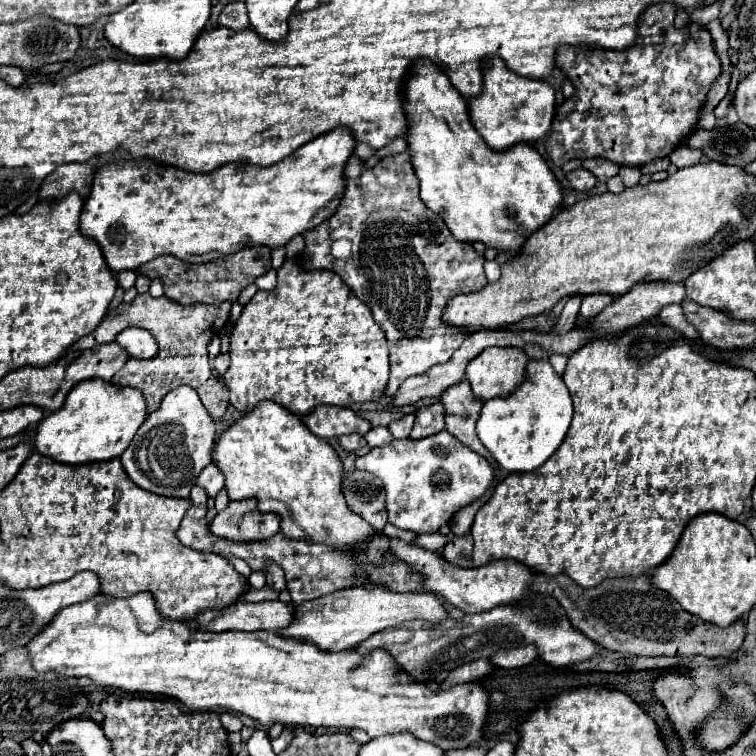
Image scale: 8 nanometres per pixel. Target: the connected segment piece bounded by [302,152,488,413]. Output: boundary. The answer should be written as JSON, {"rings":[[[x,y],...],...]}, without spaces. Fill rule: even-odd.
{"rings":[[[408,152],[394,154],[394,156],[384,156],[368,168],[362,158],[352,156],[346,164],[346,194],[342,196],[338,212],[326,220],[324,224],[316,226],[314,230],[306,232],[306,248],[302,254],[302,266],[306,270],[332,270],[336,272],[348,288],[372,310],[376,324],[384,330],[388,338],[388,348],[390,348],[390,380],[386,386],[386,395],[383,395],[375,402],[363,404],[352,404],[348,406],[358,413],[361,410],[374,411],[384,410],[387,407],[389,397],[394,396],[398,386],[410,378],[424,374],[428,368],[434,364],[444,364],[450,360],[454,350],[460,348],[462,340],[466,338],[464,332],[446,326],[440,316],[446,306],[446,302],[456,296],[456,294],[468,294],[482,290],[488,280],[484,274],[484,256],[478,254],[472,244],[460,244],[452,236],[452,232],[446,228],[444,220],[436,216],[436,212],[428,210],[424,202],[420,200],[418,194],[418,178],[412,170],[410,156]],[[338,238],[348,238],[352,242],[352,252],[348,258],[334,260],[330,254],[330,246]]]}

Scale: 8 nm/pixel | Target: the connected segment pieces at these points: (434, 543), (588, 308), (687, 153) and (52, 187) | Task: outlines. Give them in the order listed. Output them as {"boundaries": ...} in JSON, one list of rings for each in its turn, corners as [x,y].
{"boundaries":[[[[436,532],[436,534],[424,534],[424,536],[416,536],[416,540],[414,540],[414,542],[416,542],[416,544],[420,544],[420,546],[424,546],[426,550],[436,552],[436,550],[442,550],[442,548],[446,546],[448,538]]],[[[600,292],[600,294],[590,294],[590,296],[584,296],[582,298],[582,308],[580,308],[580,316],[584,318],[584,320],[588,320],[588,318],[594,318],[602,308],[606,308],[610,302],[612,302],[614,298],[612,296],[608,296],[608,294],[604,294],[604,292]]],[[[678,146],[678,148],[668,156],[668,160],[670,160],[674,166],[684,168],[684,166],[694,166],[694,164],[698,164],[698,162],[702,160],[702,154],[696,152],[696,150],[692,150],[692,148],[688,148],[688,146]]],[[[64,164],[44,180],[42,198],[62,198],[72,190],[82,198],[88,198],[94,174],[96,168],[92,168],[90,164]]]]}

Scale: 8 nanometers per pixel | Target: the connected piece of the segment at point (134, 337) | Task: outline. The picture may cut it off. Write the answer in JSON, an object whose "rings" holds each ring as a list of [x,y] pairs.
{"rings":[[[126,328],[116,336],[116,342],[124,346],[132,358],[152,358],[158,354],[158,344],[152,334],[140,328]]]}

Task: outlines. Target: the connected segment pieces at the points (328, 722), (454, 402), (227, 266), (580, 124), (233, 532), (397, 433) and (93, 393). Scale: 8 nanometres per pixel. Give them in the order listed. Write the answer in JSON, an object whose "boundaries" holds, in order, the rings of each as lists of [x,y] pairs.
{"boundaries":[[[[140,592],[134,594],[130,598],[112,598],[112,596],[102,596],[96,594],[94,598],[76,604],[76,606],[68,606],[62,612],[58,612],[58,616],[48,624],[48,628],[44,628],[36,638],[32,638],[32,642],[26,646],[32,658],[32,664],[38,672],[48,672],[54,670],[58,674],[64,676],[88,676],[92,682],[96,682],[98,686],[114,686],[114,688],[122,688],[128,694],[134,692],[150,692],[150,694],[164,694],[164,696],[172,696],[176,700],[180,700],[182,704],[186,704],[190,710],[210,710],[210,708],[226,708],[244,716],[250,716],[254,720],[258,720],[260,724],[274,724],[274,722],[282,722],[282,724],[298,724],[298,726],[312,726],[312,728],[360,728],[364,730],[370,738],[378,738],[384,734],[392,734],[392,732],[412,732],[416,738],[432,742],[444,750],[450,748],[468,748],[472,746],[476,740],[480,740],[482,736],[482,726],[486,722],[488,716],[488,694],[480,684],[468,682],[468,684],[458,684],[452,686],[448,690],[438,690],[434,692],[428,684],[422,682],[414,682],[406,672],[398,670],[398,666],[394,664],[392,656],[388,652],[382,650],[374,650],[370,656],[362,656],[356,650],[342,650],[342,652],[322,652],[318,650],[314,644],[306,644],[306,642],[298,642],[298,640],[290,640],[290,638],[282,638],[278,634],[272,632],[222,632],[222,634],[214,634],[214,632],[200,632],[200,630],[190,630],[186,624],[182,622],[172,622],[172,620],[164,620],[158,612],[156,612],[156,604],[152,594],[148,592]]],[[[460,382],[456,386],[450,386],[442,394],[442,404],[446,408],[446,430],[452,436],[456,436],[464,446],[472,448],[494,466],[494,472],[498,474],[494,480],[494,486],[496,486],[504,478],[504,472],[496,466],[496,460],[492,458],[492,454],[484,448],[484,444],[476,436],[476,422],[482,410],[482,400],[478,400],[472,394],[468,382]]],[[[254,246],[244,248],[236,254],[222,256],[218,260],[206,262],[206,264],[190,264],[176,260],[174,256],[160,256],[148,264],[142,264],[136,272],[148,276],[150,280],[160,278],[164,284],[164,294],[178,304],[222,304],[222,302],[236,302],[238,294],[248,286],[254,284],[254,280],[270,270],[270,248]]],[[[650,4],[638,20],[636,42],[626,50],[604,50],[600,46],[558,48],[556,66],[572,80],[576,96],[558,106],[552,132],[546,138],[546,152],[556,166],[574,158],[606,158],[618,166],[644,166],[656,158],[666,158],[696,128],[698,112],[722,66],[710,32],[694,22],[690,22],[692,26],[674,28],[674,10],[674,4]]],[[[256,500],[228,502],[228,506],[218,512],[210,522],[210,532],[222,538],[250,542],[274,536],[280,530],[280,516],[274,512],[260,512]]],[[[404,414],[402,418],[390,422],[390,432],[394,438],[408,438],[410,436],[410,430],[412,430],[412,424],[414,424],[414,414]]],[[[84,380],[72,388],[58,412],[40,420],[34,446],[42,456],[62,464],[92,464],[122,456],[136,430],[146,420],[146,400],[136,388],[122,388],[104,380]]]]}

